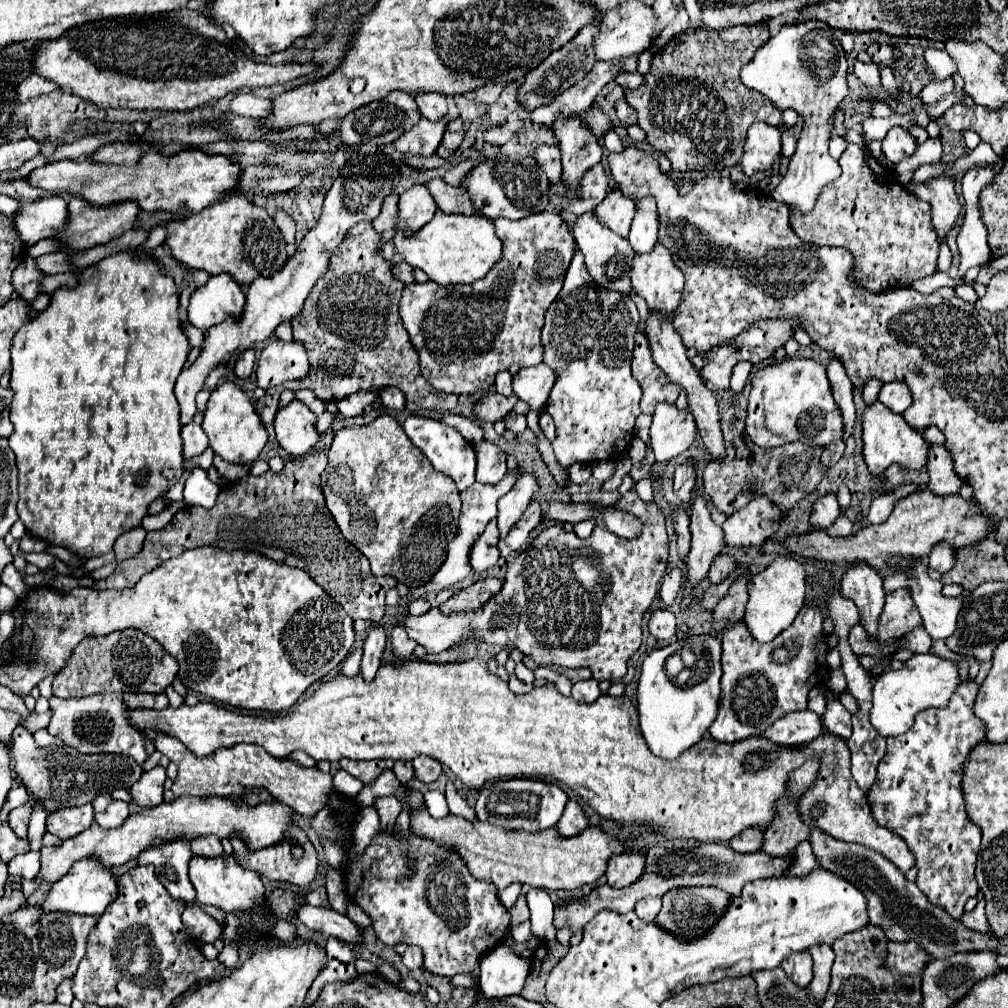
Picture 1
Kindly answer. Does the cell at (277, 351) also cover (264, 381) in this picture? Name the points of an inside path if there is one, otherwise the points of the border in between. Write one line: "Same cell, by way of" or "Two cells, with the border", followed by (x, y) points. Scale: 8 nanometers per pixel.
Same cell, by way of (272, 366)

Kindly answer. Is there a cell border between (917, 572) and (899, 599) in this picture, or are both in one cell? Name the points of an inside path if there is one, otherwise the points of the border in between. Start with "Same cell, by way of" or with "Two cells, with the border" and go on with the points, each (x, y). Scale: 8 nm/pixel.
Two cells, with the border (906, 588), (910, 591), (911, 599), (914, 601), (914, 604), (916, 604), (918, 610), (920, 611), (920, 616), (923, 620), (923, 626)

